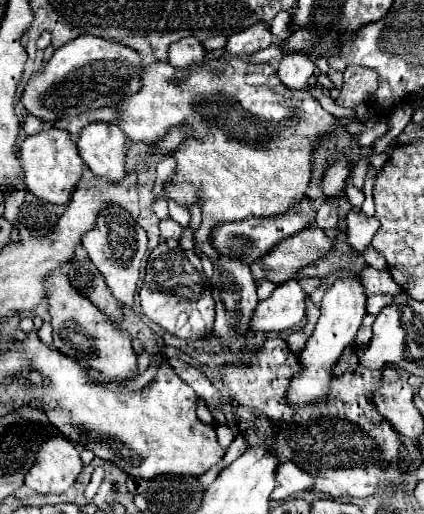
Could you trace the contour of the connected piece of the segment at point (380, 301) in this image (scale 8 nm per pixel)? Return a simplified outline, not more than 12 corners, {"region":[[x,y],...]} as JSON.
{"region":[[378,293],[367,301],[367,313],[378,315],[392,303],[390,294]]}

